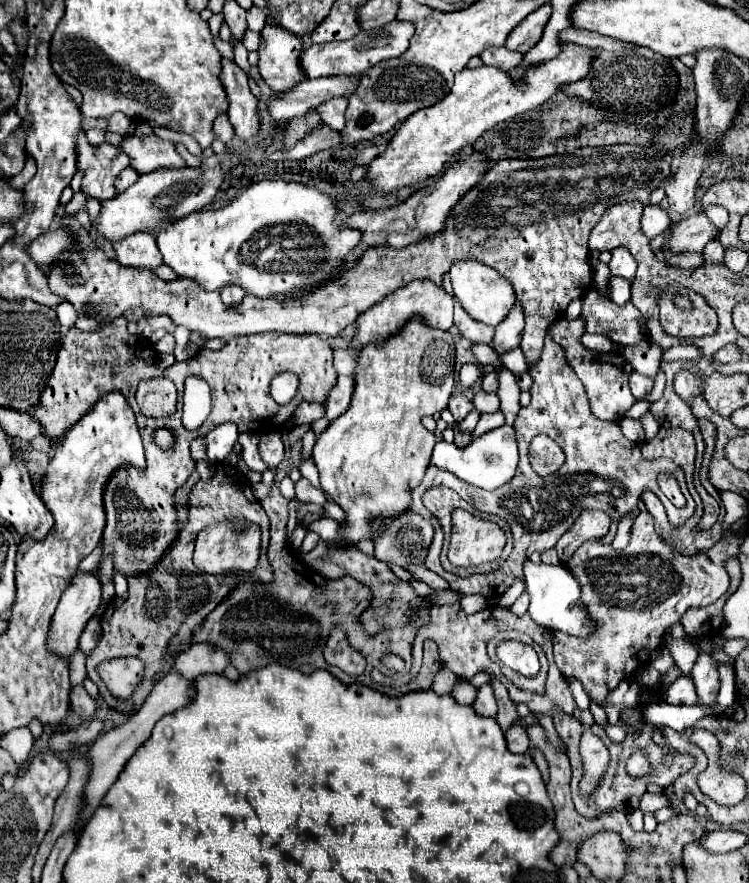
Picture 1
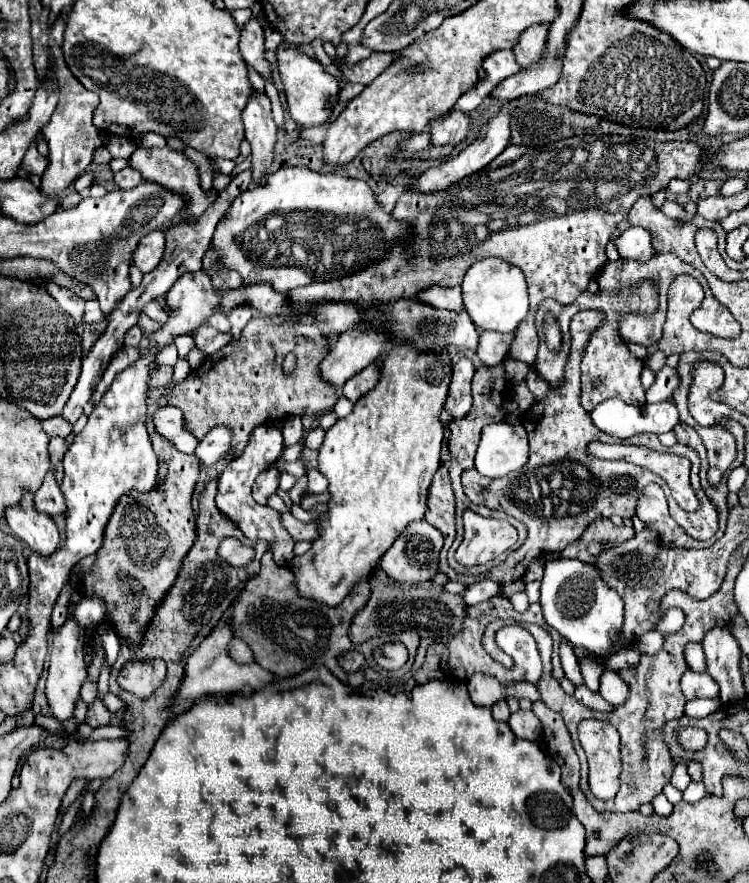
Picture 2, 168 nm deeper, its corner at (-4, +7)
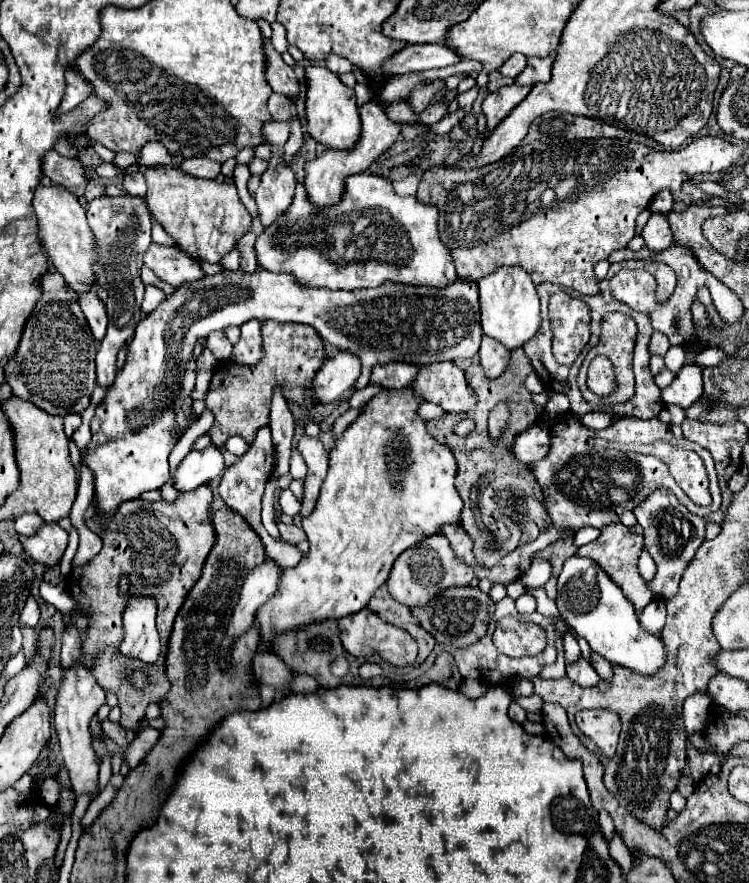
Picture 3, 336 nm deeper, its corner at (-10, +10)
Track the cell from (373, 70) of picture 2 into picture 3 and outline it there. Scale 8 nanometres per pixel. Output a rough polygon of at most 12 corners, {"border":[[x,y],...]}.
{"border":[[445,43],[407,45],[387,59],[387,73],[437,69],[461,57]]}

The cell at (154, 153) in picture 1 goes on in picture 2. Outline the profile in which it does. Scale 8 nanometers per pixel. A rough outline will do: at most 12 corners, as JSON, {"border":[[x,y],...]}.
{"border":[[171,146],[137,148],[129,164],[145,180],[185,194],[195,222],[217,192],[201,190],[197,166]]}

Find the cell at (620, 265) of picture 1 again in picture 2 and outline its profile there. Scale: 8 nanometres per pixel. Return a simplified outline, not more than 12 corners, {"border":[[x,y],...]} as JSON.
{"border":[[627,228],[615,238],[623,260],[645,262],[655,254],[649,232]]}

